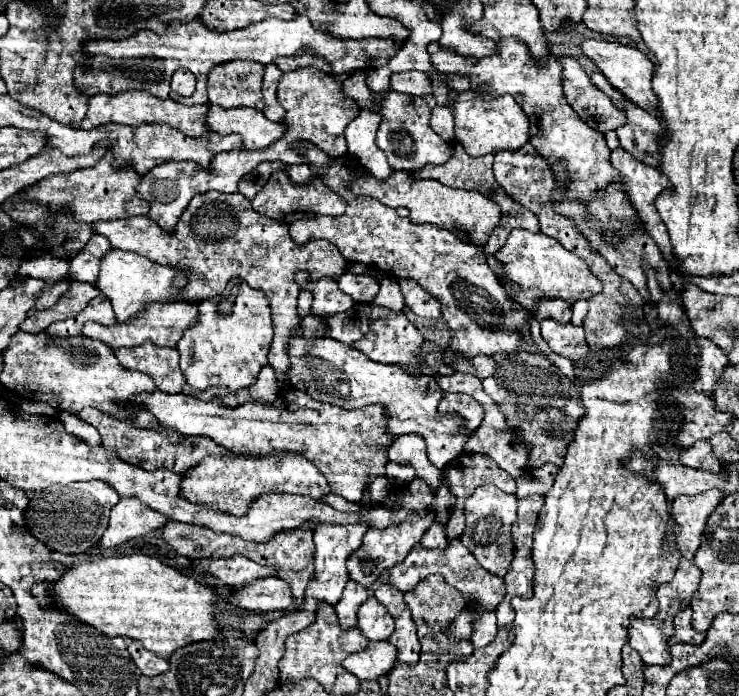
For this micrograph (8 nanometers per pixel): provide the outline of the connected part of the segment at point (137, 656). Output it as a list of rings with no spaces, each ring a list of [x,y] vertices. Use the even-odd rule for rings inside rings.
[[[130,641],[128,651],[132,655],[132,661],[140,669],[140,673],[146,675],[146,677],[160,675],[160,673],[164,673],[168,669],[168,659],[160,659],[156,653],[150,653],[148,649],[144,649],[140,645],[140,641]]]

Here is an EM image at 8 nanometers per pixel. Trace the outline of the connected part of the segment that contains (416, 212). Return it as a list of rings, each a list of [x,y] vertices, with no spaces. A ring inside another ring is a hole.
[[[394,171],[384,181],[372,177],[372,175],[364,175],[364,177],[356,179],[354,183],[350,183],[348,189],[352,189],[352,193],[356,193],[356,195],[376,197],[392,209],[406,207],[406,209],[410,209],[410,219],[412,221],[430,223],[430,225],[448,229],[448,231],[456,233],[456,237],[460,237],[464,241],[470,241],[478,247],[486,243],[488,235],[492,233],[492,229],[500,221],[500,207],[492,199],[484,197],[482,193],[452,189],[452,187],[442,185],[440,181],[434,181],[434,179],[414,179],[406,171]]]

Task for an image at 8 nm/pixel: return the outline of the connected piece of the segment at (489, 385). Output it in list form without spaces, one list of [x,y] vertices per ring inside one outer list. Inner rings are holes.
[[[488,377],[488,379],[484,379],[482,383],[484,383],[484,391],[486,391],[496,403],[500,403],[500,401],[504,401],[504,399],[508,397],[508,393],[498,385],[498,381],[496,381],[494,377]]]

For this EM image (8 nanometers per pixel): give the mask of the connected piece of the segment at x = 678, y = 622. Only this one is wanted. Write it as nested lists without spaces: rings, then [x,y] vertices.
[[[690,607],[680,611],[676,617],[674,617],[674,637],[670,641],[670,645],[674,643],[691,643],[692,645],[701,645],[705,640],[705,634],[696,632],[692,628],[692,610]]]

